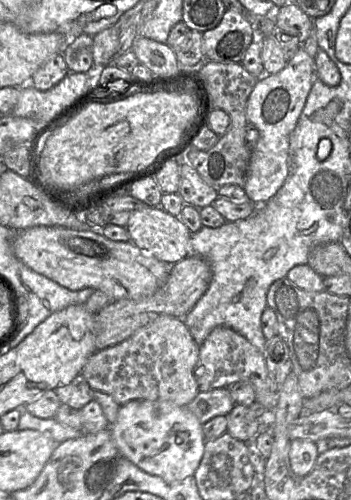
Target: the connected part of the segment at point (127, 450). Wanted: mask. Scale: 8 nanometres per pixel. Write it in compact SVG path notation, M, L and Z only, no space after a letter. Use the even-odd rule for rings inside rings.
M134 400L120 406L117 418L109 427L113 442L122 457L144 472L158 476L166 482L179 482L193 477L203 457L205 439L202 424L186 407L169 401Z

